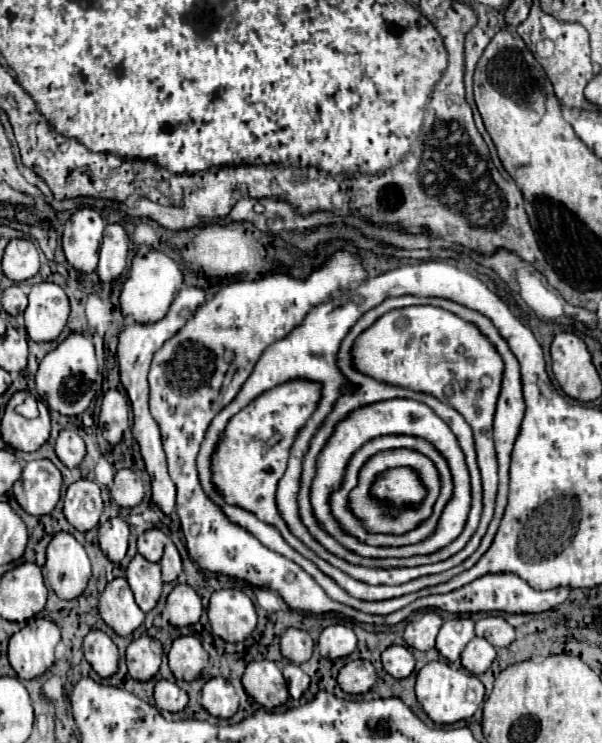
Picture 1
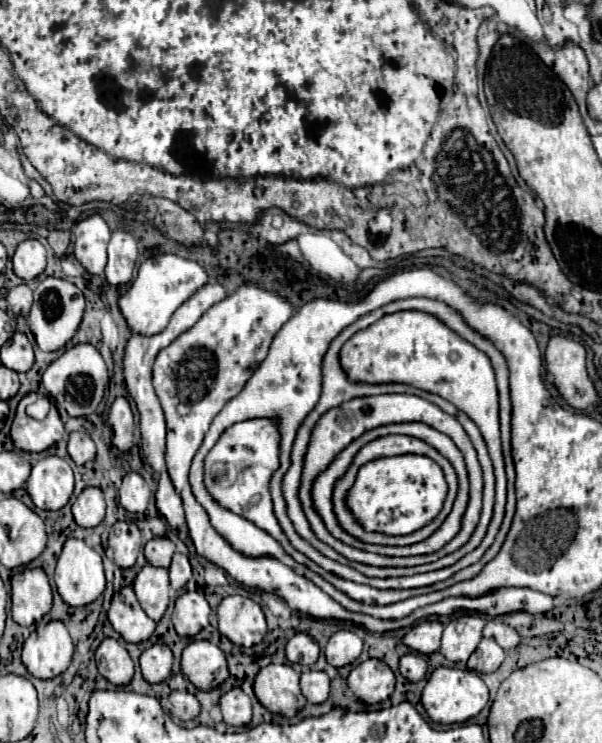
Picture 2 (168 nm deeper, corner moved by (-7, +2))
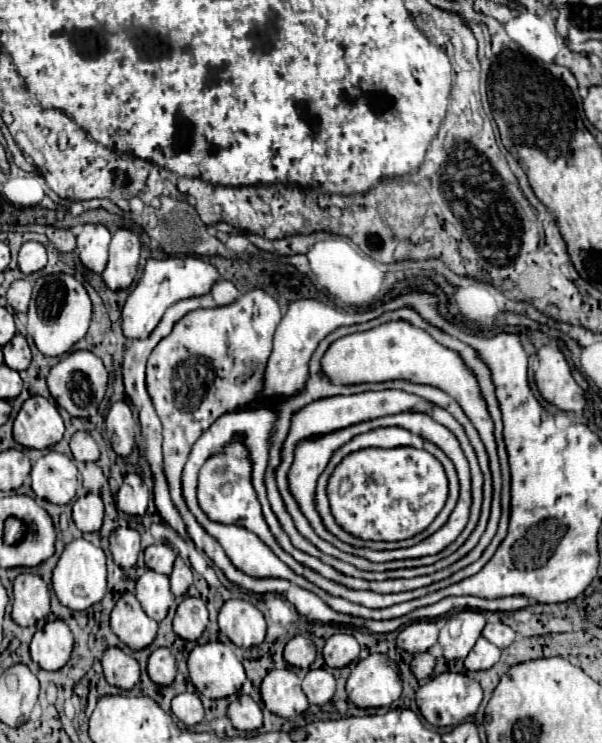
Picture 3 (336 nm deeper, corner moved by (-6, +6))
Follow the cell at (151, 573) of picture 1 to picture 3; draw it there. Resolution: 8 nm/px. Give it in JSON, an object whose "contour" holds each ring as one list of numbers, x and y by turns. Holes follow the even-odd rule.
{"contour":[[146,569,146,573,136,583,136,599,140,601,148,617,152,617,154,621,162,621,170,605,174,603,168,577,152,569]]}

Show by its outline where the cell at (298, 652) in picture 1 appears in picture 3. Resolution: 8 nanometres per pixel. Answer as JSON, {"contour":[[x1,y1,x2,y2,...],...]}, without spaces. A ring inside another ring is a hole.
{"contour":[[296,635,286,643,284,659,290,665,300,667,300,669,308,669,314,663,314,657,316,657,316,645,310,639]]}

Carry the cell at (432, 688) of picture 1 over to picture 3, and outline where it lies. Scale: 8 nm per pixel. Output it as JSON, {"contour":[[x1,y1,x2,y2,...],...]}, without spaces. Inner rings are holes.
{"contour":[[444,671,436,677,432,677,428,683,424,683,416,691,416,703,424,719,436,727,448,727,448,725,458,725,466,717,474,715,482,703,482,687,476,679,468,677,466,673,454,673,454,671]]}

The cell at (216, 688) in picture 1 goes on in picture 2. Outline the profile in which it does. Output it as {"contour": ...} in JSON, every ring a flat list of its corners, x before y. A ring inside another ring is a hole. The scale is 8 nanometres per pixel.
{"contour":[[231,689,221,697,219,703,223,711,223,721,233,727,245,727,251,723,251,699,239,689]]}

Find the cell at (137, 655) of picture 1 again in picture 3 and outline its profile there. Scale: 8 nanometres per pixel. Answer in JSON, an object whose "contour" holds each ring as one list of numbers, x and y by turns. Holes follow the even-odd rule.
{"contour":[[166,647,152,651,152,655,148,657,148,675,158,685,170,685,174,681,176,661,174,661,174,655]]}

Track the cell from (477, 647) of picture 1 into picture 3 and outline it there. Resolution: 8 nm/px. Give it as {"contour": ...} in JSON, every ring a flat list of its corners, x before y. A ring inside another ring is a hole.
{"contour":[[480,637,472,647,472,651,468,653,464,665,468,671,482,671,482,669,490,669,498,659,500,659,500,649,492,645,488,639]]}

